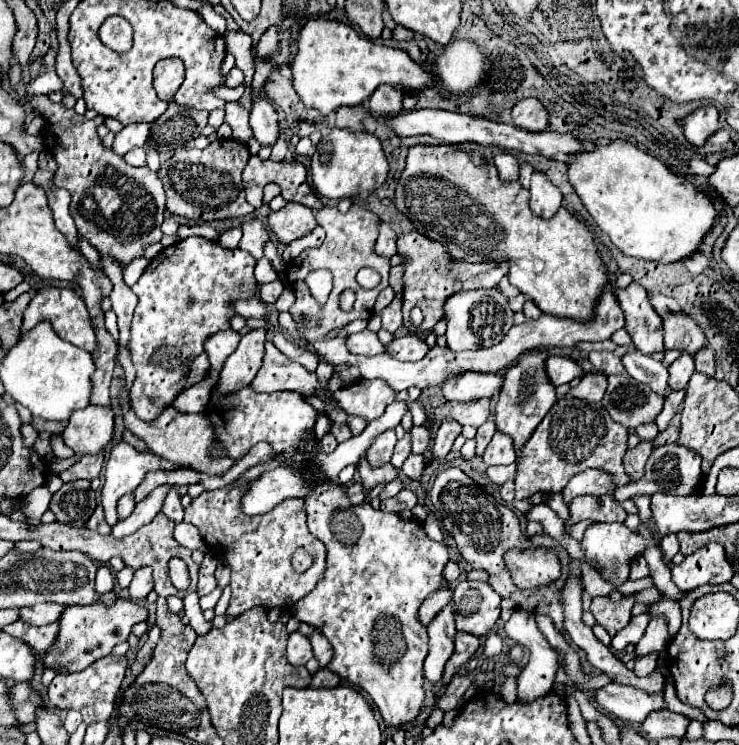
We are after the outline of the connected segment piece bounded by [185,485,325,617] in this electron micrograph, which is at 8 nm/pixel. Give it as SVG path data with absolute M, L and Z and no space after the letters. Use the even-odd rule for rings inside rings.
M229 485L217 491L203 491L189 507L185 507L185 521L199 529L213 551L223 551L221 561L231 567L229 585L233 595L227 609L229 617L241 615L255 605L267 609L277 605L287 607L307 595L325 571L325 545L307 529L305 499L285 499L273 511L249 517L241 511L241 495L245 495L245 485ZM299 547L313 555L313 565L305 573L297 573L291 563L291 557Z

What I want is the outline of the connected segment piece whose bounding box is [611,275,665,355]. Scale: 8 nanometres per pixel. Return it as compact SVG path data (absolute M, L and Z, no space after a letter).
M615 275L611 277L611 289L621 303L621 309L625 311L625 327L633 339L633 345L645 355L665 351L661 327L663 321L653 309L647 291L637 283L631 283L627 289L615 289L613 283Z

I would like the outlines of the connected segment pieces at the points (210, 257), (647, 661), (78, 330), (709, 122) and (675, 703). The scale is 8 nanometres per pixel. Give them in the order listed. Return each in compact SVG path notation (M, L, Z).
M187 237L167 249L163 249L139 277L139 281L131 287L133 293L139 297L135 307L135 317L131 323L131 359L137 369L135 383L129 391L131 405L135 415L151 423L161 415L173 399L183 391L187 385L191 363L197 355L203 353L203 343L209 335L229 329L231 319L237 315L233 311L231 299L247 299L249 295L257 295L257 279L253 275L255 259L241 251L241 249L223 249L215 241L207 241L203 237Z
M649 653L649 655L645 655L645 657L639 657L639 659L635 659L635 667L633 667L633 671L637 673L637 675L649 675L653 669L655 669L655 665L657 665L657 653Z
M43 287L43 289L39 289L35 293L35 297L31 299L29 307L23 313L21 331L23 333L31 331L41 321L49 321L53 325L55 333L61 339L65 339L65 341L69 341L69 343L73 343L73 345L89 351L89 353L97 351L97 337L95 337L95 329L91 325L89 311L85 307L85 301L73 289L69 289L69 287L63 287L63 289L59 289L59 287Z
M705 105L699 107L697 111L693 111L689 117L685 117L683 121L683 129L685 129L685 137L691 145L695 147L703 147L707 143L707 139L719 129L719 111L713 105Z
M668 682L664 686L664 700L667 706L667 709L679 713L689 719L697 720L701 723L704 723L707 720L707 717L703 715L703 712L697 708L691 707L689 705L683 704L675 693L674 684Z

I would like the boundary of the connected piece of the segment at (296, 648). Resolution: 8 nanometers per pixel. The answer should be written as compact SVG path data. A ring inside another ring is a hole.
M293 631L289 635L287 643L287 659L291 665L305 665L313 657L309 637L305 637L301 631Z

